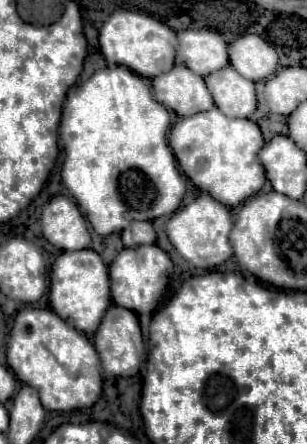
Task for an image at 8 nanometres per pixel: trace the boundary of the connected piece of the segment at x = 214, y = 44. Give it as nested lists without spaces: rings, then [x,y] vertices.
[[[182,30],[178,32],[178,54],[176,62],[184,64],[186,68],[192,68],[198,76],[208,76],[216,70],[222,70],[228,66],[228,52],[226,52],[226,42],[222,36],[214,30]]]

